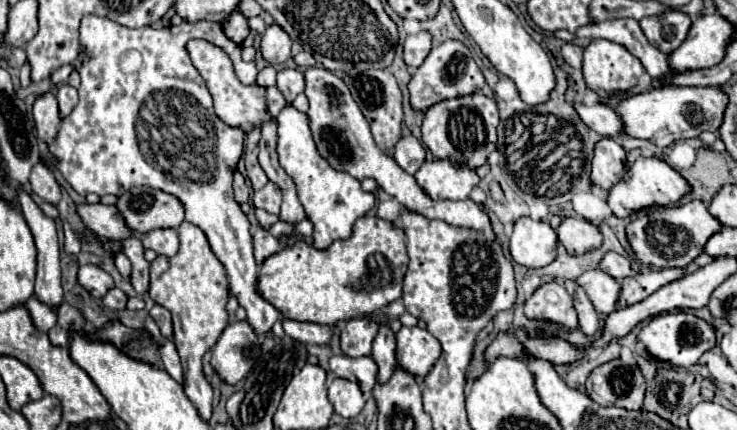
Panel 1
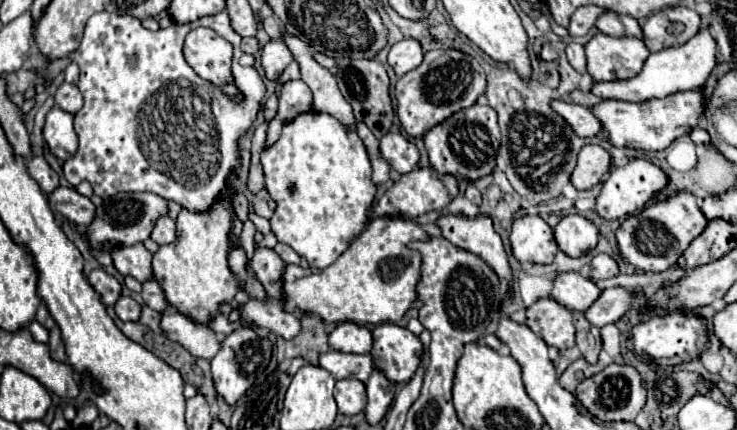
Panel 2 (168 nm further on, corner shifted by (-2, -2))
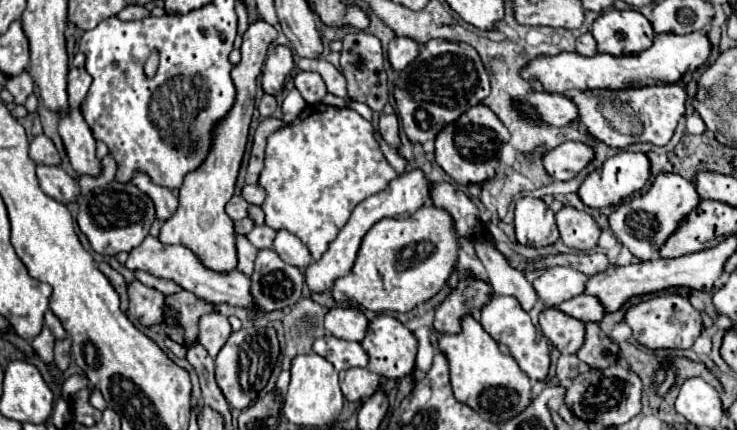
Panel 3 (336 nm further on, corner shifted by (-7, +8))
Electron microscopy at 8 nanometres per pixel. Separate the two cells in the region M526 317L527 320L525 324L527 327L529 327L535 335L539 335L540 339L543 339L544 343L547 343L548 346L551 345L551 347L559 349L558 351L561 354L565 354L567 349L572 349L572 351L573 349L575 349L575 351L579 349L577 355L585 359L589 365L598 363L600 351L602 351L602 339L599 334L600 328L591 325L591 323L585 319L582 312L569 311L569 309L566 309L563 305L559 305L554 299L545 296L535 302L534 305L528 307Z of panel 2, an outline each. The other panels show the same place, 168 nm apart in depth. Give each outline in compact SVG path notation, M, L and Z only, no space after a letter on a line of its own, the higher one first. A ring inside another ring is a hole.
M545 296L526 310L525 324L535 335L539 335L548 346L565 354L567 349L575 349L576 330L573 326L572 311Z
M575 311L573 314L573 326L576 330L576 346L575 351L579 349L577 355L585 359L589 365L595 365L598 363L598 357L600 351L602 351L601 343L602 339L599 334L600 328L591 325L585 319L582 312Z

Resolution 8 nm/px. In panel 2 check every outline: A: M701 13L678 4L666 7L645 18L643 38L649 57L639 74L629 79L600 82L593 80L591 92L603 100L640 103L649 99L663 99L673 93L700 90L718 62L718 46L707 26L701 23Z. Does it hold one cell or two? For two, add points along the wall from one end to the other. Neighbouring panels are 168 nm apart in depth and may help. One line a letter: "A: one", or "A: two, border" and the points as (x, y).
A: two, border (703, 25), (683, 44), (668, 46), (665, 49), (650, 52)

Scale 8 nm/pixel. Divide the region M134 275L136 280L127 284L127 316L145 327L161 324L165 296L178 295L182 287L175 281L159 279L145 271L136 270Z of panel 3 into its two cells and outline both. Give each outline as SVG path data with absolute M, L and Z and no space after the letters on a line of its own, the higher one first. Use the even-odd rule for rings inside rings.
M136 270L134 275L136 277L135 279L140 281L140 283L143 283L146 287L156 289L159 293L163 293L164 296L178 295L178 293L183 290L182 287L177 285L175 281L159 279L158 277L154 277L145 271Z
M135 280L127 284L127 294L129 298L127 316L140 321L145 327L161 324L165 302L163 293Z

